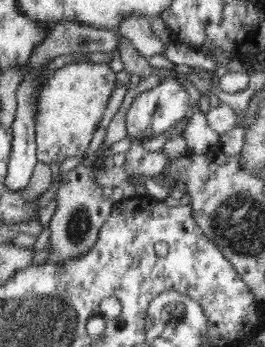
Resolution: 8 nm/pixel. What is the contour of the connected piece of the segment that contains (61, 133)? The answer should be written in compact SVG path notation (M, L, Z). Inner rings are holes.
M71 63L55 70L39 92L39 113L35 116L38 162L50 166L53 163L61 164L69 157L83 155L106 112L106 104L114 88L116 74L107 63Z

